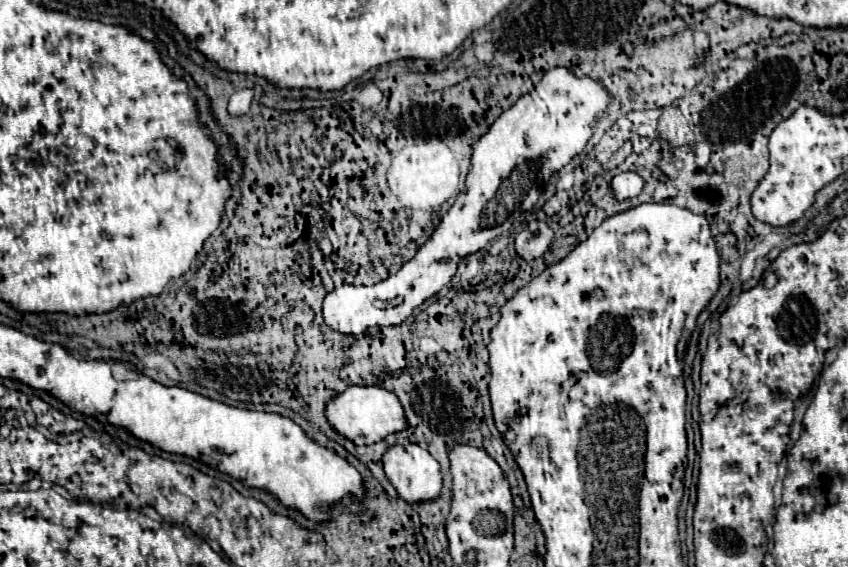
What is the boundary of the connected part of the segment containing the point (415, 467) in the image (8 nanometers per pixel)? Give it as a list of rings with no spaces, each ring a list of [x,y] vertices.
[[[410,443],[406,449],[402,445],[394,445],[384,453],[384,471],[390,483],[396,487],[398,495],[408,501],[408,503],[424,503],[424,501],[434,501],[442,493],[442,471],[440,463],[422,447]]]

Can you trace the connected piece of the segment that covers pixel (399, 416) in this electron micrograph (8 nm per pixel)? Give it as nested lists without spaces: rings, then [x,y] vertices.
[[[358,385],[348,387],[344,393],[340,393],[340,397],[334,397],[328,403],[326,417],[328,417],[328,423],[340,435],[354,441],[356,445],[378,443],[378,441],[386,439],[388,435],[398,433],[408,427],[406,411],[404,411],[400,399],[392,391],[382,389],[382,387],[358,387]]]

